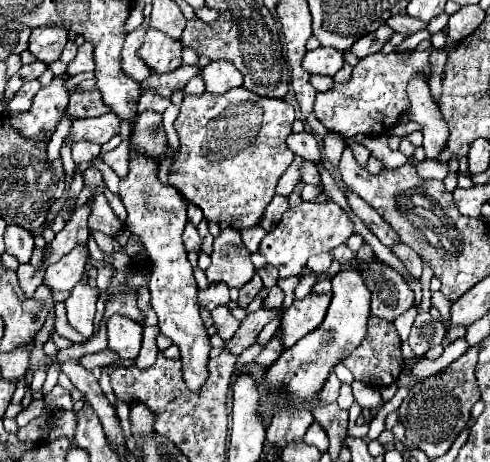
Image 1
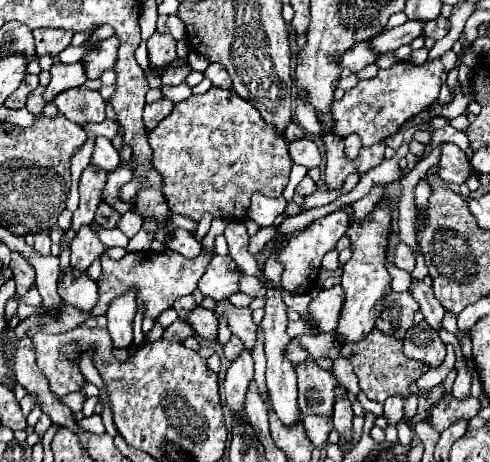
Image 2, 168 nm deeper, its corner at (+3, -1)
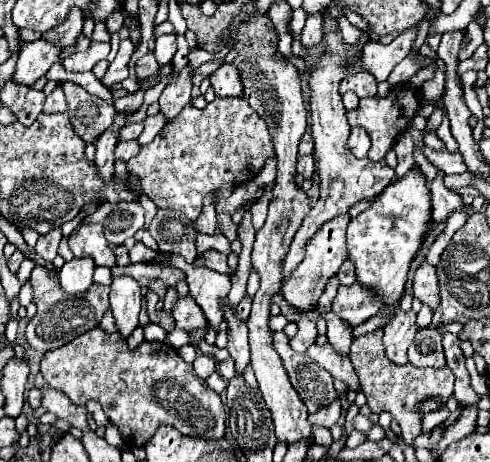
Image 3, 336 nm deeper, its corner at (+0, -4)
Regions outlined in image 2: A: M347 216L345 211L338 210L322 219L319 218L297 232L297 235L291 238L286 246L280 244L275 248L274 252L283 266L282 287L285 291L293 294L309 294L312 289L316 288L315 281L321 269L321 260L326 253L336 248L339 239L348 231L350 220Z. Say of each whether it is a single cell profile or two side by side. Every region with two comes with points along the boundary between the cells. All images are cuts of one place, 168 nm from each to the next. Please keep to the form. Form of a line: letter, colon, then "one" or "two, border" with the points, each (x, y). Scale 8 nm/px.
A: one

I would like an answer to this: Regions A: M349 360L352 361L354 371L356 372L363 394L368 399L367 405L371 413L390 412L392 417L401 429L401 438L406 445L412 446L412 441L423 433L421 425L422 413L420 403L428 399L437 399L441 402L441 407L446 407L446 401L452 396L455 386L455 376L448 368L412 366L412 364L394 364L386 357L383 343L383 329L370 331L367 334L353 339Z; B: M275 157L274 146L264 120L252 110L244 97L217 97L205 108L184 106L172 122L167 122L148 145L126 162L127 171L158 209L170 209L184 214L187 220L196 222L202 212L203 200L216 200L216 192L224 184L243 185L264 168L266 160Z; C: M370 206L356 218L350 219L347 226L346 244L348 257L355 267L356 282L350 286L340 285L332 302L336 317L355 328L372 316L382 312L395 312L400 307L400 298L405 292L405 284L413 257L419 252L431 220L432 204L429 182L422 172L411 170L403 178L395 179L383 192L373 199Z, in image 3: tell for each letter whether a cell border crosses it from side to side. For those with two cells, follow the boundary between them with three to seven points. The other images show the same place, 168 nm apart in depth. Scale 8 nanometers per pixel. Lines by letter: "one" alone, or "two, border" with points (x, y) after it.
A: one
B: one
C: two, border (356, 281), (362, 284), (380, 302), (381, 310)

